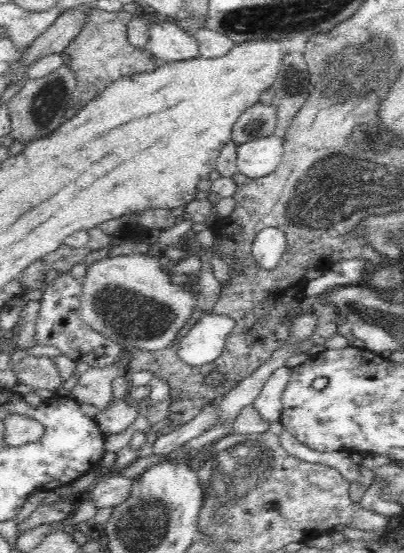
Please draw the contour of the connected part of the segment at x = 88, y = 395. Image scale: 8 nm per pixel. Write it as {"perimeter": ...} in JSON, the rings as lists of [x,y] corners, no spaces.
{"perimeter":[[[115,364],[107,367],[90,367],[79,375],[77,384],[71,391],[71,397],[80,405],[87,403],[95,405],[99,412],[105,412],[113,406],[114,393],[112,382],[120,374]]]}

